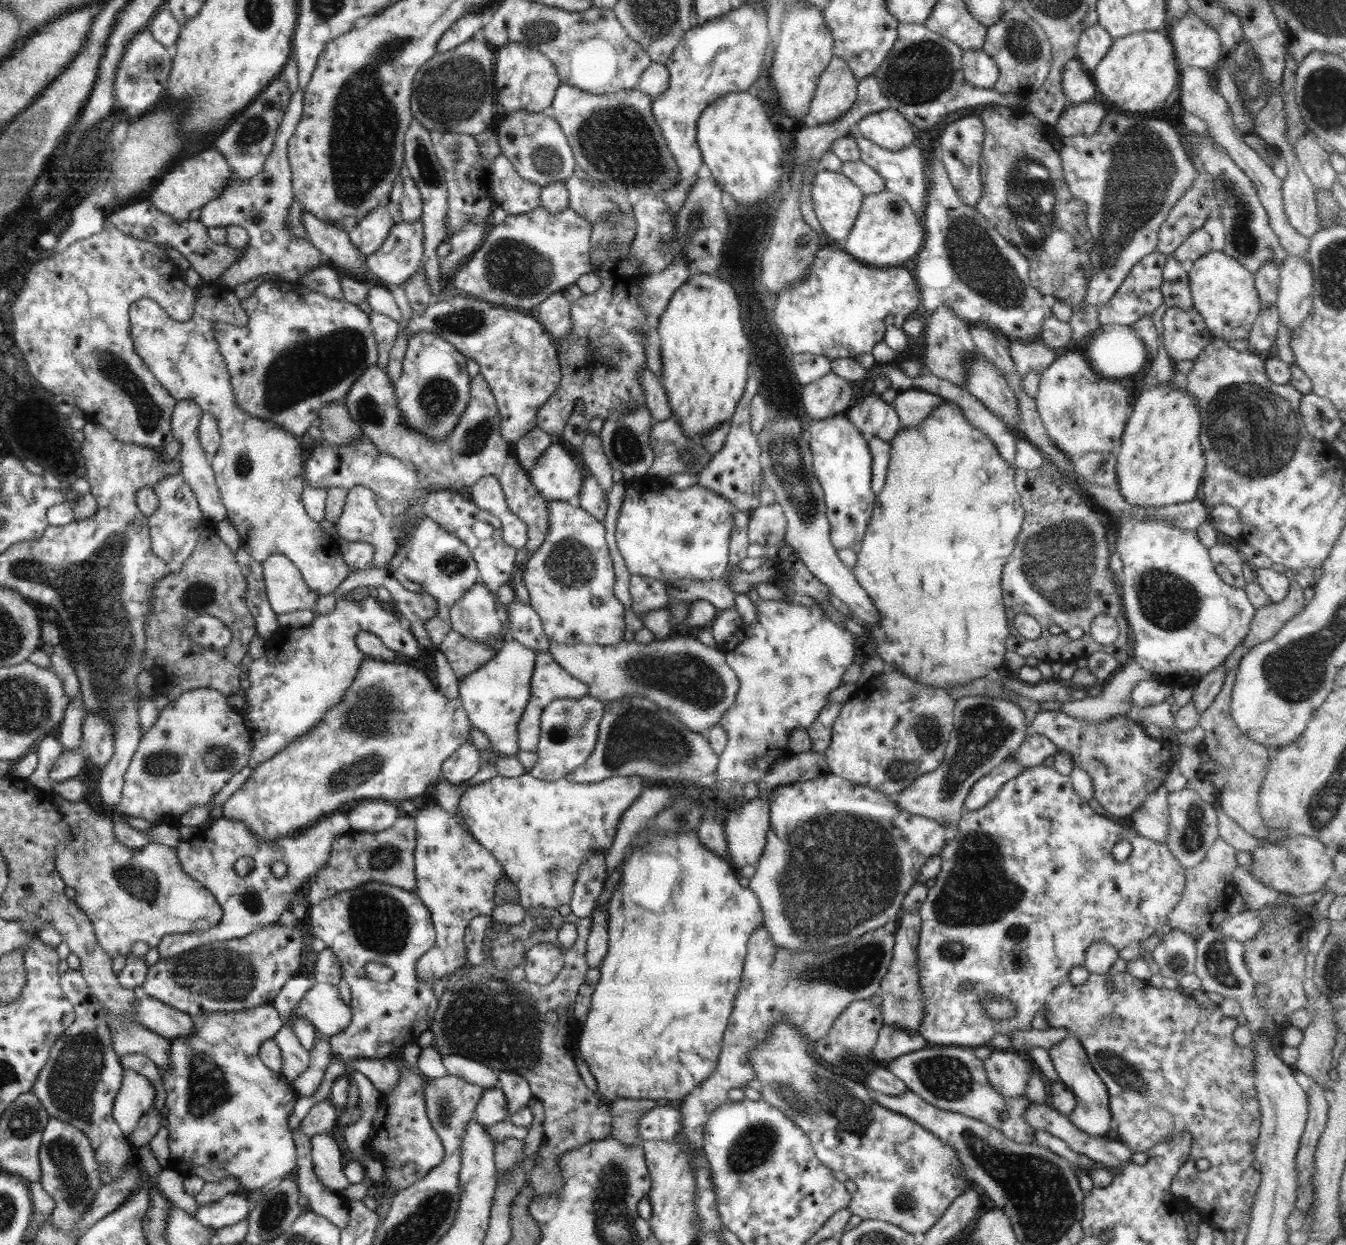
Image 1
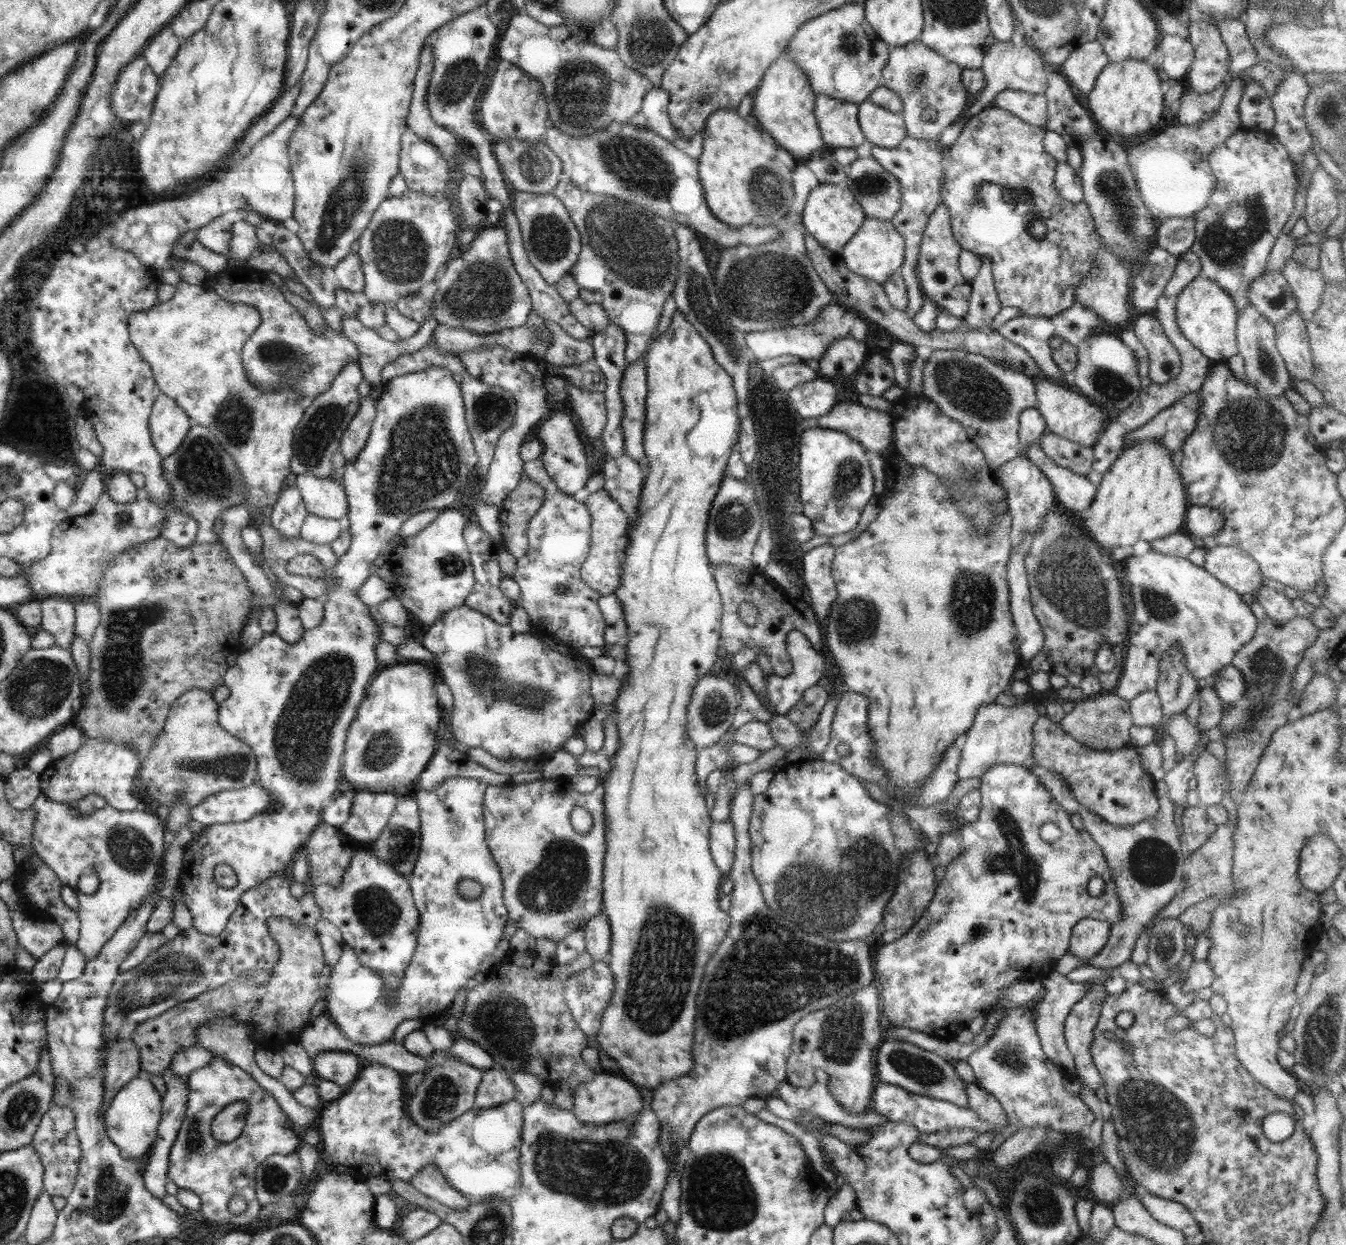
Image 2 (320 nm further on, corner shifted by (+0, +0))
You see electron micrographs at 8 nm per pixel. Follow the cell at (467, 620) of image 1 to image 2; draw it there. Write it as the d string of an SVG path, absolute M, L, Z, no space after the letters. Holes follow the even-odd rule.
M464 604L431 624L421 645L434 655L437 662L434 668L440 680L450 686L454 710L449 728L456 741L467 747L482 748L500 760L545 761L592 715L591 673L594 670L589 663L582 663L573 652L556 652L531 632L514 632L509 625L498 624Z

